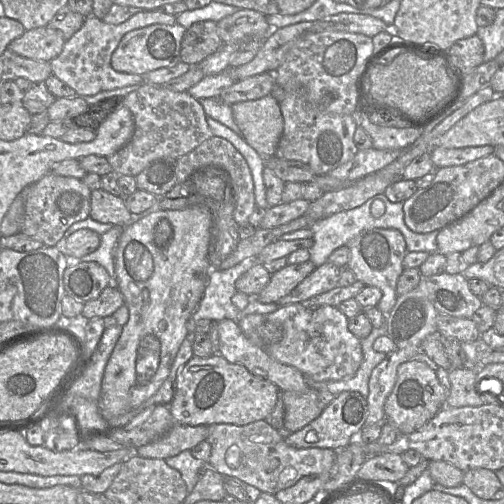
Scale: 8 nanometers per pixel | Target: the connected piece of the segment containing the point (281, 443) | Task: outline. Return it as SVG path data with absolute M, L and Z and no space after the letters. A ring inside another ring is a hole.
M258 420L244 426L233 424L208 425L206 441L211 445L211 455L207 464L223 476L238 478L261 492L275 495L280 490L293 486L302 477L309 475L329 475L334 473L338 451L329 448L295 448L288 445L280 433L265 420Z

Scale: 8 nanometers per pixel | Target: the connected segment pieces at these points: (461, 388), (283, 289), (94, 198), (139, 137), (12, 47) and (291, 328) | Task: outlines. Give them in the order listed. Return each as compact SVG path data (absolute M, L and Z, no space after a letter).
M475 367L452 368L448 371L450 390L448 391L447 405L450 407L500 405L500 402L488 402L484 404L481 398L483 392L476 390Z
M309 260L301 264L287 264L271 275L269 283L258 294L257 299L262 303L277 302L289 294L315 269L314 263Z
M102 188L91 191L90 218L114 227L123 227L130 220L131 213L121 196L114 196Z
M142 83L121 101L130 110L135 129L131 140L107 157L116 175L135 177L154 160L179 159L213 136L202 105L187 91L177 92L158 84Z
M45 26L26 30L9 44L8 50L32 60L49 62L60 55L65 41L61 33Z
M294 303L281 306L272 313L243 316L238 325L244 335L259 346L256 329L265 321L281 324L284 336L279 342L263 349L274 360L299 370L308 380L348 380L356 374L363 361L361 340L350 332L348 318L338 307L305 307L301 303Z

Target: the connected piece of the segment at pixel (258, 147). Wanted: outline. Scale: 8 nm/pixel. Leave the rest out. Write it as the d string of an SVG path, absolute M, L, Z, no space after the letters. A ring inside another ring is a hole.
M267 95L257 100L235 103L231 108L246 143L264 159L275 156L284 128L278 101Z

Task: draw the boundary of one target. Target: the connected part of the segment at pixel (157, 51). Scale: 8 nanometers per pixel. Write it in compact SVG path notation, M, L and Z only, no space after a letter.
M153 24L128 32L123 36L111 57L111 66L117 72L144 76L150 71L175 66L180 62L180 48L185 28L174 25Z

